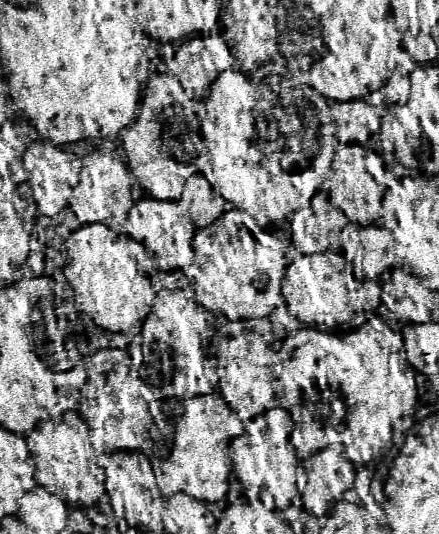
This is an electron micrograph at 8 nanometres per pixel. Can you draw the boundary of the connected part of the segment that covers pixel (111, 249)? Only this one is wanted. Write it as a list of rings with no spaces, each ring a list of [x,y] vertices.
[[[101,223],[81,225],[69,235],[65,277],[81,309],[105,331],[127,334],[145,318],[155,292],[149,276],[145,249],[129,237],[113,237]]]

